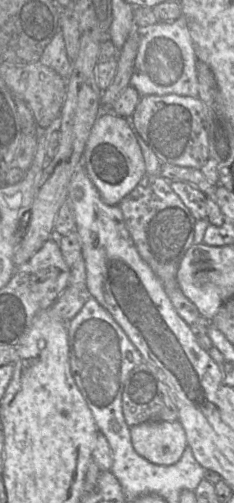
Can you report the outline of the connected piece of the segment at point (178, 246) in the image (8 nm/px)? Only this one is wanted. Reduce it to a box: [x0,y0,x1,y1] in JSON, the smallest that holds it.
[119,174,202,325]

